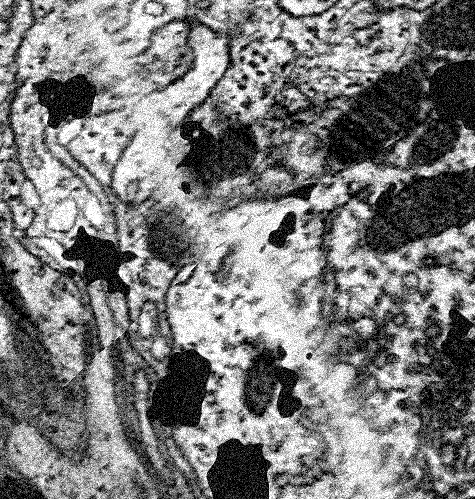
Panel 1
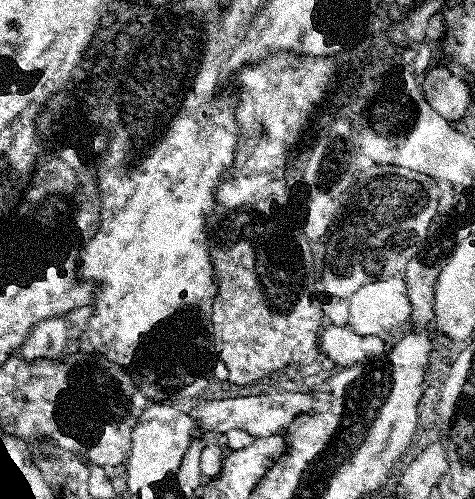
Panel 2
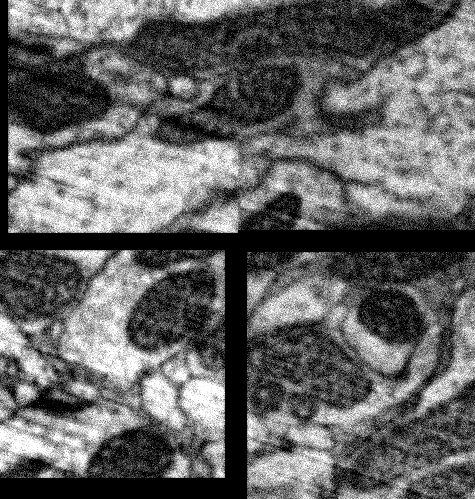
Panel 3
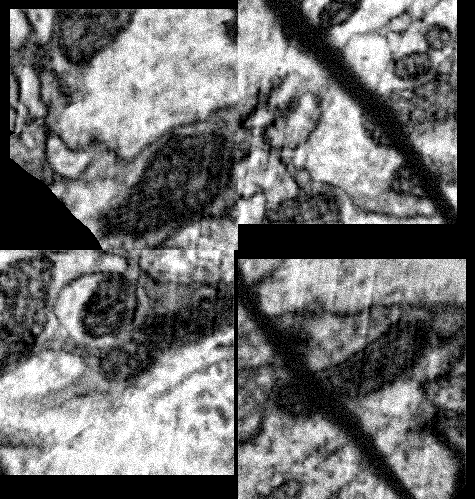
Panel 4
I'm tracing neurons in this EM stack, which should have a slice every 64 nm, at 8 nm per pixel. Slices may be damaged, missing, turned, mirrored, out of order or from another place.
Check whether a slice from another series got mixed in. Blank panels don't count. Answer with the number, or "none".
1

